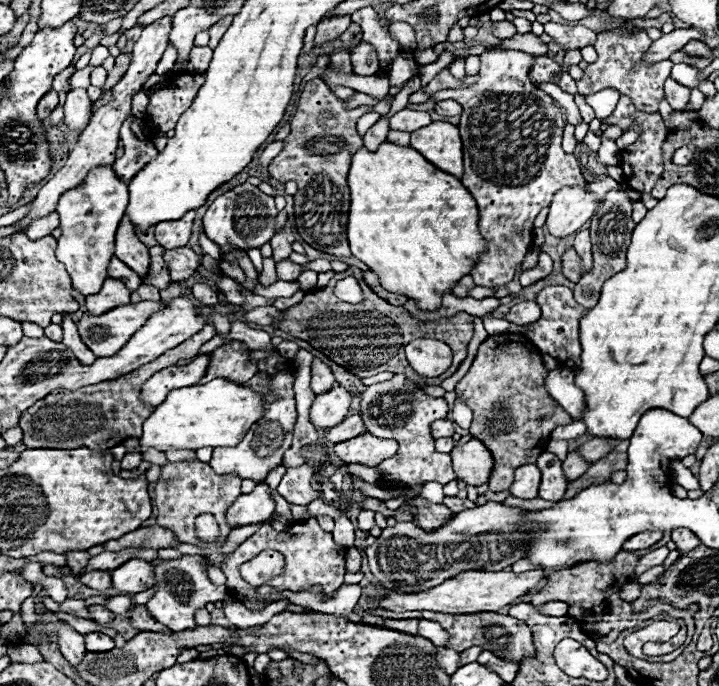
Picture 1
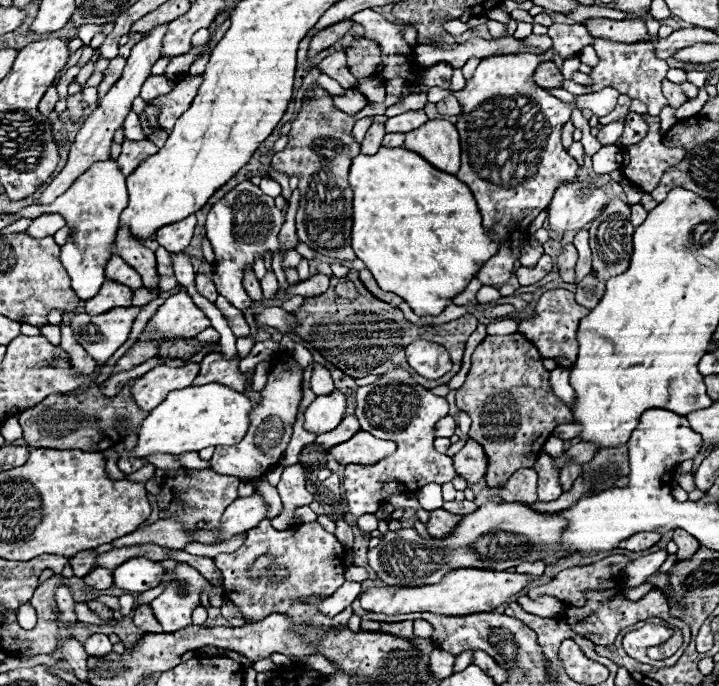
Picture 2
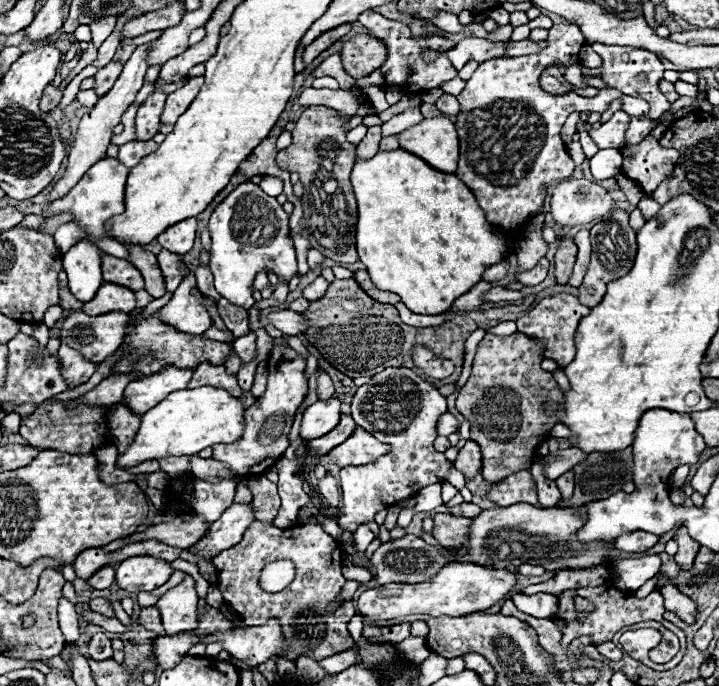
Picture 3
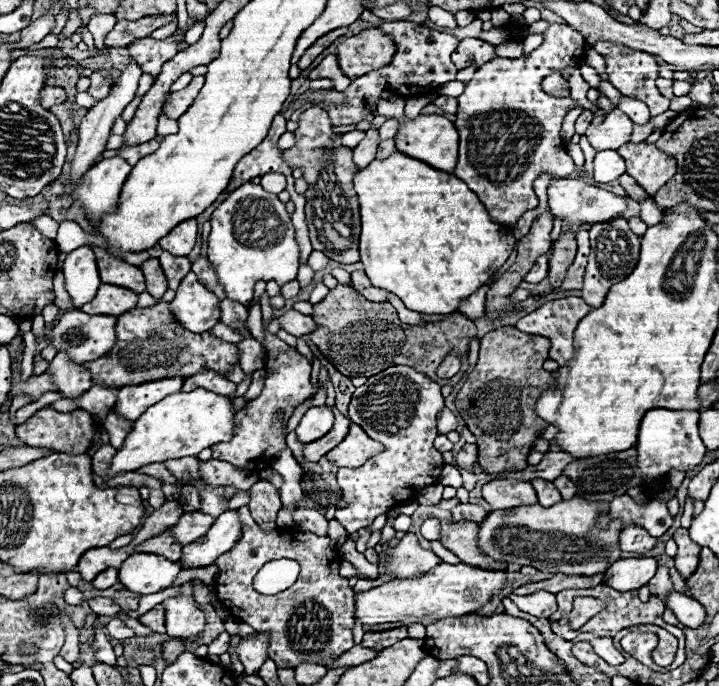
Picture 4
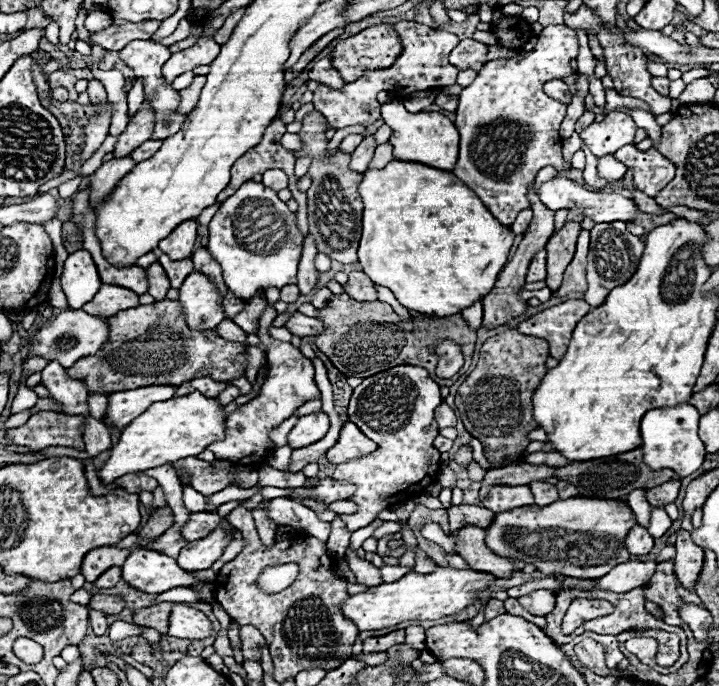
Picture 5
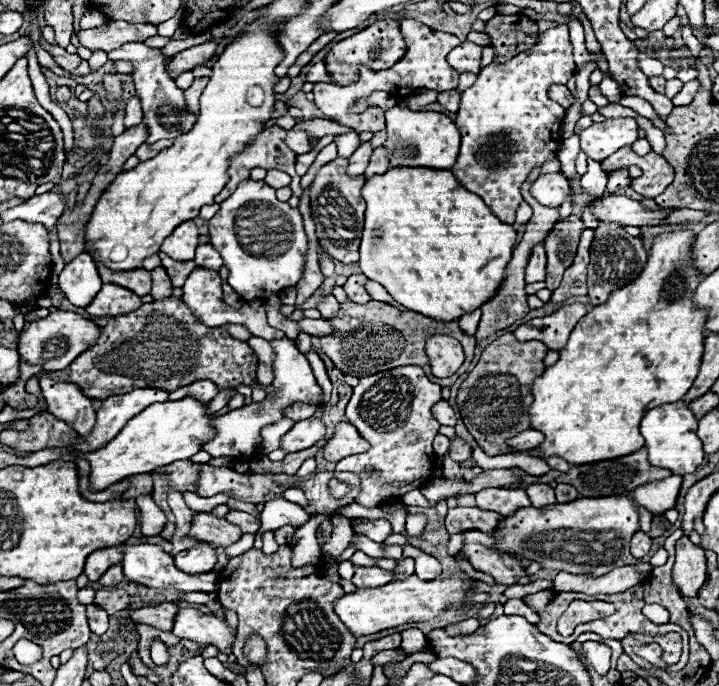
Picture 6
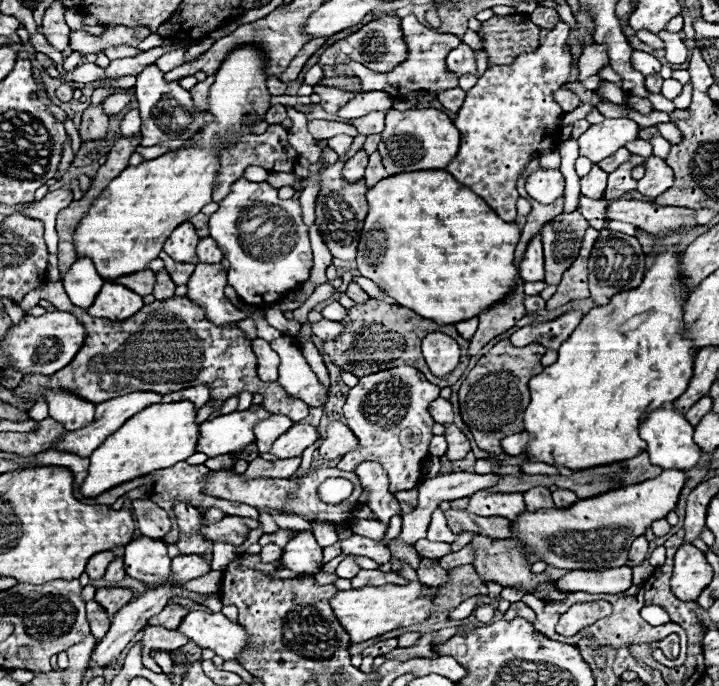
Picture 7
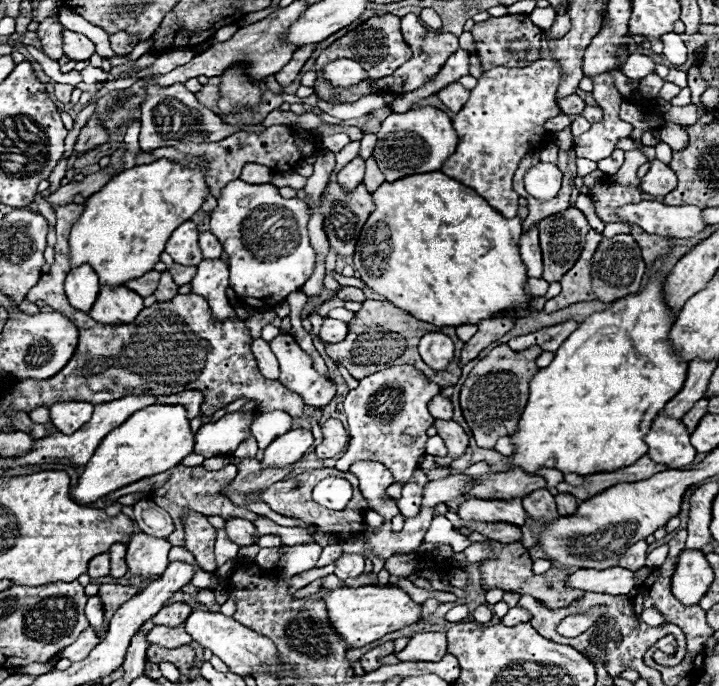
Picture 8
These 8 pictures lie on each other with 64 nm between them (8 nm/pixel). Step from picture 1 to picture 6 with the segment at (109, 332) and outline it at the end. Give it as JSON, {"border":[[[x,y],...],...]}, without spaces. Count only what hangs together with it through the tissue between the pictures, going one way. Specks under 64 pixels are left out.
{"border":[[[58,310],[58,312],[52,312],[48,318],[30,322],[18,334],[16,342],[18,342],[20,362],[40,364],[44,370],[60,370],[60,368],[68,368],[68,364],[72,364],[72,360],[76,360],[80,352],[86,352],[88,348],[92,348],[98,338],[100,338],[100,328],[96,328],[96,322],[92,318],[84,318],[76,312]]]}

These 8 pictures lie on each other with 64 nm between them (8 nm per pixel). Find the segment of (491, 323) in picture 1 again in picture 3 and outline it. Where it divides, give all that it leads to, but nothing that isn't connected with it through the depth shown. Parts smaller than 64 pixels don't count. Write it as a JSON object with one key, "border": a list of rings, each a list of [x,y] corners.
{"border":[[[514,321],[500,322],[497,326],[491,328],[488,332],[501,336],[511,335],[517,332],[516,322]]]}

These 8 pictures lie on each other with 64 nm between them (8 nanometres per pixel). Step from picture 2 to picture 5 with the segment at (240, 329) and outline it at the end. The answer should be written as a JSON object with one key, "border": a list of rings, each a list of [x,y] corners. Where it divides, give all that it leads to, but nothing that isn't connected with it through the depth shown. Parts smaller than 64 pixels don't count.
{"border":[[[230,292],[224,296],[224,314],[226,314],[226,318],[232,320],[242,308],[244,308],[244,302],[242,302],[242,300],[238,300],[238,298],[232,296]]]}

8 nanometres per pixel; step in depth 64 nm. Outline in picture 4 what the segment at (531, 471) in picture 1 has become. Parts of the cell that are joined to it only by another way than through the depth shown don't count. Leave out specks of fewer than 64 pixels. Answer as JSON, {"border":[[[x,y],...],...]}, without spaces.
{"border":[[[500,478],[500,480],[488,482],[482,488],[482,496],[492,506],[492,510],[516,508],[516,506],[526,506],[526,504],[538,502],[532,482],[512,480],[512,478]]]}

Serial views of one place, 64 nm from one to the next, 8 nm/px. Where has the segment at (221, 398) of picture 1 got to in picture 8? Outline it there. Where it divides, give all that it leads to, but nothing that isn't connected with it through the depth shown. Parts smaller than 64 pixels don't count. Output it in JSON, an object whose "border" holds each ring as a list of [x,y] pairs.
{"border":[[[154,404],[134,412],[124,424],[114,428],[96,448],[94,456],[86,464],[78,486],[72,490],[72,500],[78,504],[90,504],[106,494],[128,486],[136,480],[166,472],[180,464],[194,448],[194,432],[190,428],[188,412],[182,404]]]}

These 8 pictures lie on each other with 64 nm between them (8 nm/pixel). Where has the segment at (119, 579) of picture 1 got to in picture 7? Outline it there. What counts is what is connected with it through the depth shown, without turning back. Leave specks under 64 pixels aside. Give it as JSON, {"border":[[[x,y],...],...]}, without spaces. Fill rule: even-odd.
{"border":[[[146,536],[132,540],[124,546],[124,568],[130,578],[146,584],[164,584],[172,574],[166,542]],[[210,570],[206,576],[190,580],[188,586],[182,586],[182,588],[190,590],[190,592],[198,592],[198,594],[212,594],[212,592],[220,590],[220,580],[222,580],[222,572]]]}

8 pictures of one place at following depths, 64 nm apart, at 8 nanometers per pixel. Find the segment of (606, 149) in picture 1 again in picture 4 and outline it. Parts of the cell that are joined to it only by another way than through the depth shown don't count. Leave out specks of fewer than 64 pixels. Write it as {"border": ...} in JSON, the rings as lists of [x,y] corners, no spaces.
{"border":[[[602,150],[596,154],[596,158],[594,158],[594,180],[598,184],[614,182],[624,172],[626,172],[624,160],[620,158],[620,154],[616,150]]]}

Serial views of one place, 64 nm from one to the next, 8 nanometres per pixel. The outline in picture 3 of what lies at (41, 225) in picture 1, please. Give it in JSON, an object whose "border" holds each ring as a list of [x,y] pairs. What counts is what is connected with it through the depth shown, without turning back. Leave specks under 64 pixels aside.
{"border":[[[70,213],[58,214],[58,216],[50,216],[50,218],[44,218],[42,226],[38,228],[40,234],[54,234],[64,222],[72,221],[72,215]]]}

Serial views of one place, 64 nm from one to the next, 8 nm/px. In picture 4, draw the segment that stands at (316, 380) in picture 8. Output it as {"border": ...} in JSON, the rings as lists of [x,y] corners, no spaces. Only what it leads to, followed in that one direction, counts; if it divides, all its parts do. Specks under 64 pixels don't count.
{"border":[[[266,334],[266,384],[258,398],[250,400],[246,408],[236,412],[236,434],[230,442],[220,442],[212,446],[214,458],[230,462],[236,468],[260,472],[268,468],[276,452],[282,452],[286,448],[286,442],[282,438],[282,426],[292,416],[294,408],[300,406],[306,398],[316,394],[316,386],[310,382],[310,362],[306,356],[296,352],[296,348],[288,346],[278,336]]]}

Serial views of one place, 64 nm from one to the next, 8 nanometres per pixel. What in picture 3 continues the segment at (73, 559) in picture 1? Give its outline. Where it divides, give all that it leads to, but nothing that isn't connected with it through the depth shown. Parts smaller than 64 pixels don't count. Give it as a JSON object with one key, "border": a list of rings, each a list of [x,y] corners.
{"border":[[[94,548],[94,550],[86,550],[80,556],[76,556],[74,570],[76,570],[78,578],[88,580],[96,570],[100,570],[100,568],[104,568],[108,564],[110,564],[110,552]]]}

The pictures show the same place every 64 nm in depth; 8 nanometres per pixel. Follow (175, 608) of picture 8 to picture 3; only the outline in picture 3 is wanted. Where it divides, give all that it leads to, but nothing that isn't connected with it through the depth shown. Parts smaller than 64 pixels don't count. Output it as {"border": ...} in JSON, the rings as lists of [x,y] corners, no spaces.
{"border":[[[142,608],[142,610],[138,612],[138,624],[142,624],[146,630],[156,632],[158,635],[166,635],[160,614],[158,614],[156,608],[150,608],[150,610]]]}

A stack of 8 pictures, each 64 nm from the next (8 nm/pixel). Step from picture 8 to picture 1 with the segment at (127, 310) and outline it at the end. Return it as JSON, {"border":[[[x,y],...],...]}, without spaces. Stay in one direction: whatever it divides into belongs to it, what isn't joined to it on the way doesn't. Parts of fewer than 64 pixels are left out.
{"border":[[[108,280],[102,284],[98,294],[90,294],[86,298],[86,308],[90,314],[104,314],[116,306],[124,306],[130,302],[130,290],[120,284],[120,280]]]}

